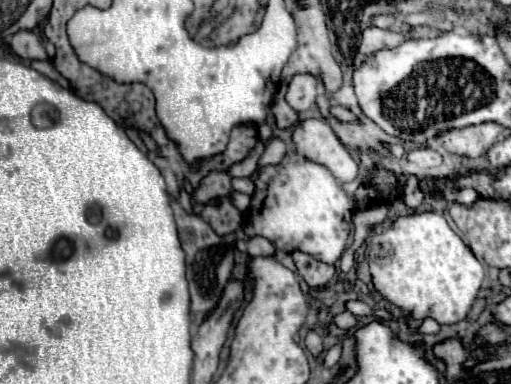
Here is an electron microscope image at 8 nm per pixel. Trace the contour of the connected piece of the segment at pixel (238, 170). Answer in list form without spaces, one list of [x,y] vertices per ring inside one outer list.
[[[258,143],[240,163],[234,163],[228,169],[230,177],[250,177],[256,171],[256,167],[258,167],[258,159],[260,159],[262,151],[264,151],[264,147],[262,147],[262,143]]]

